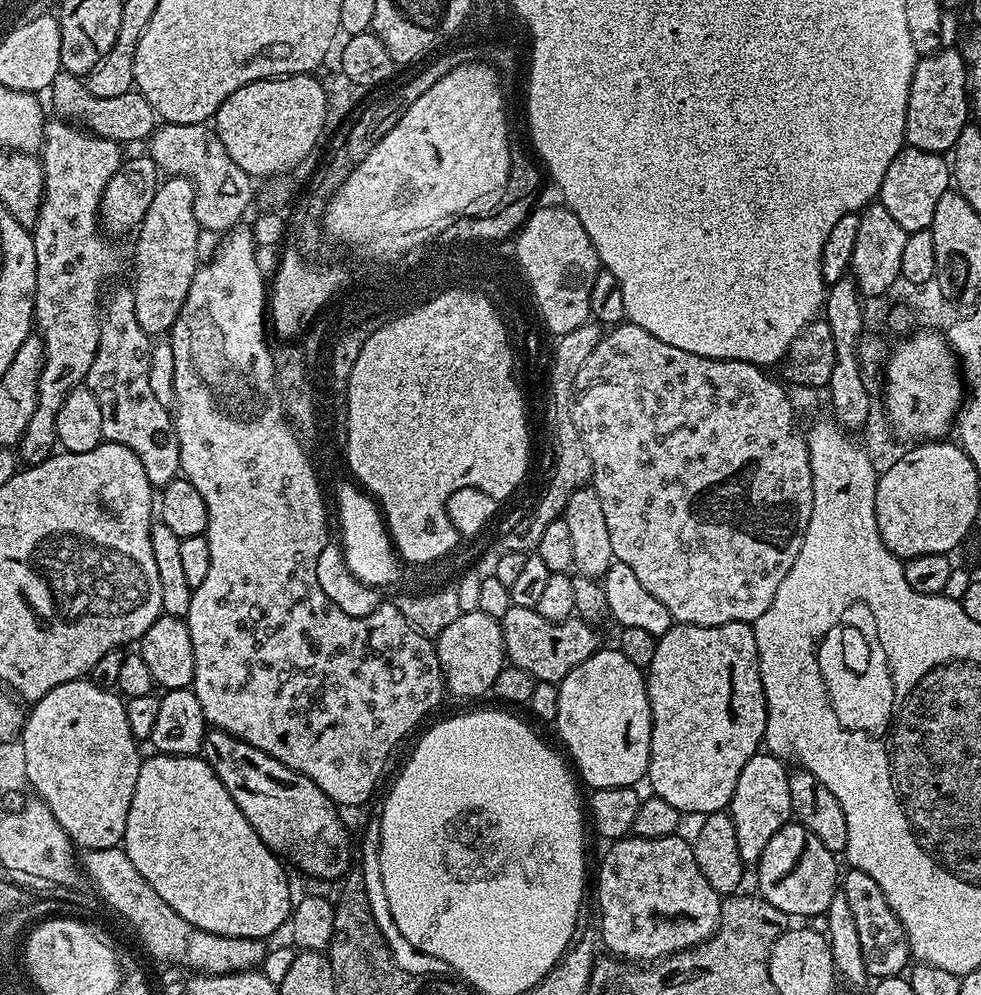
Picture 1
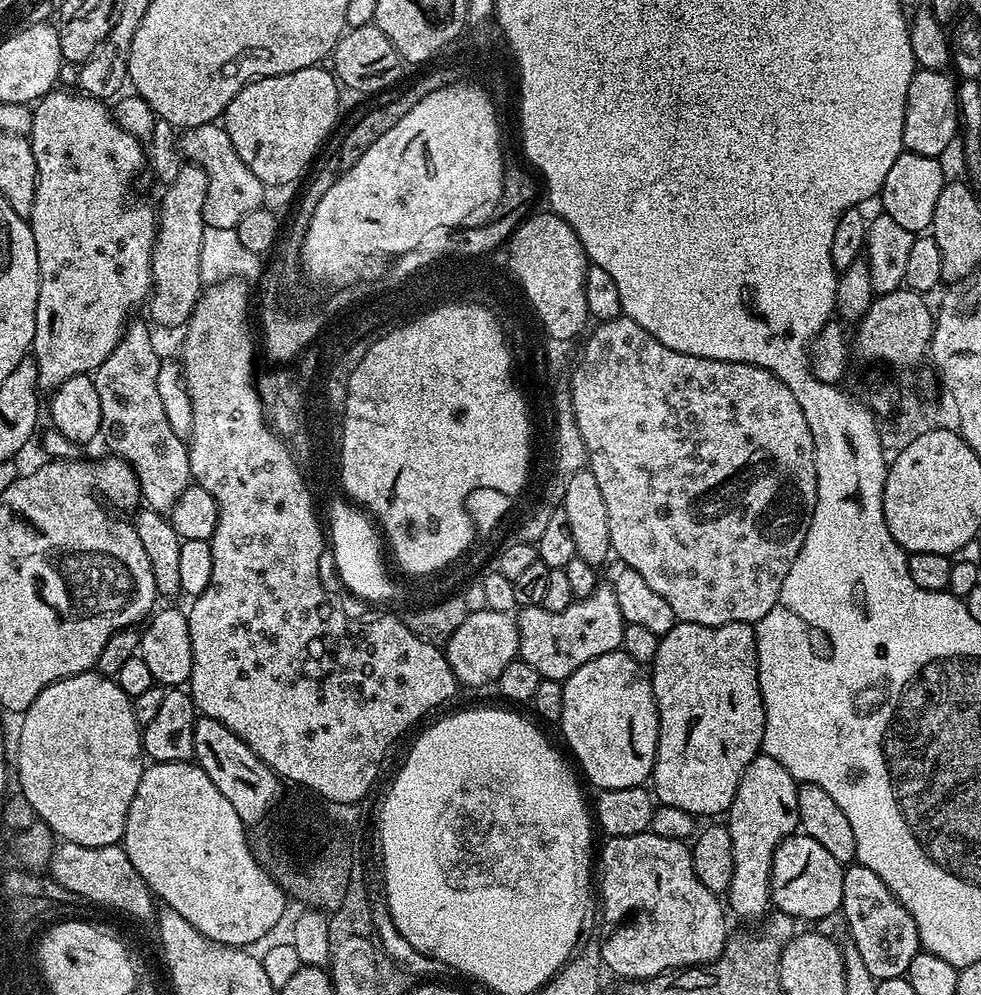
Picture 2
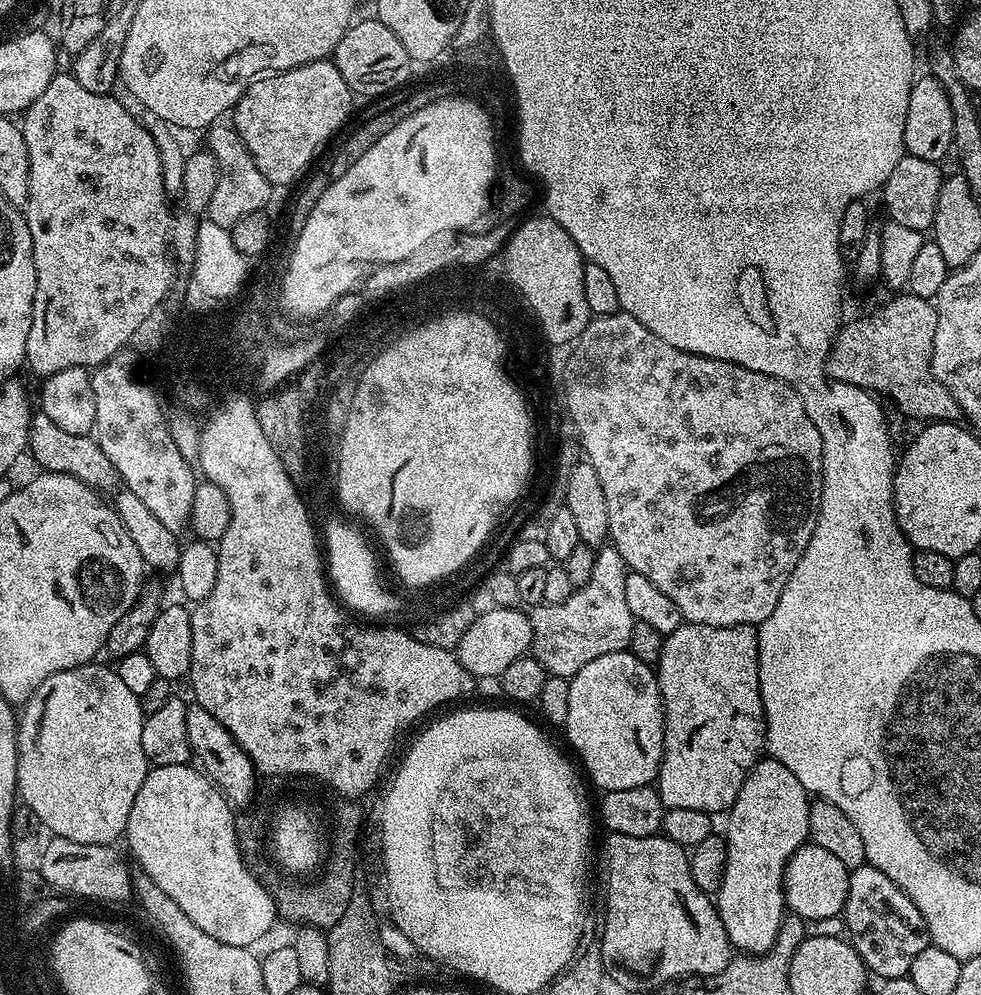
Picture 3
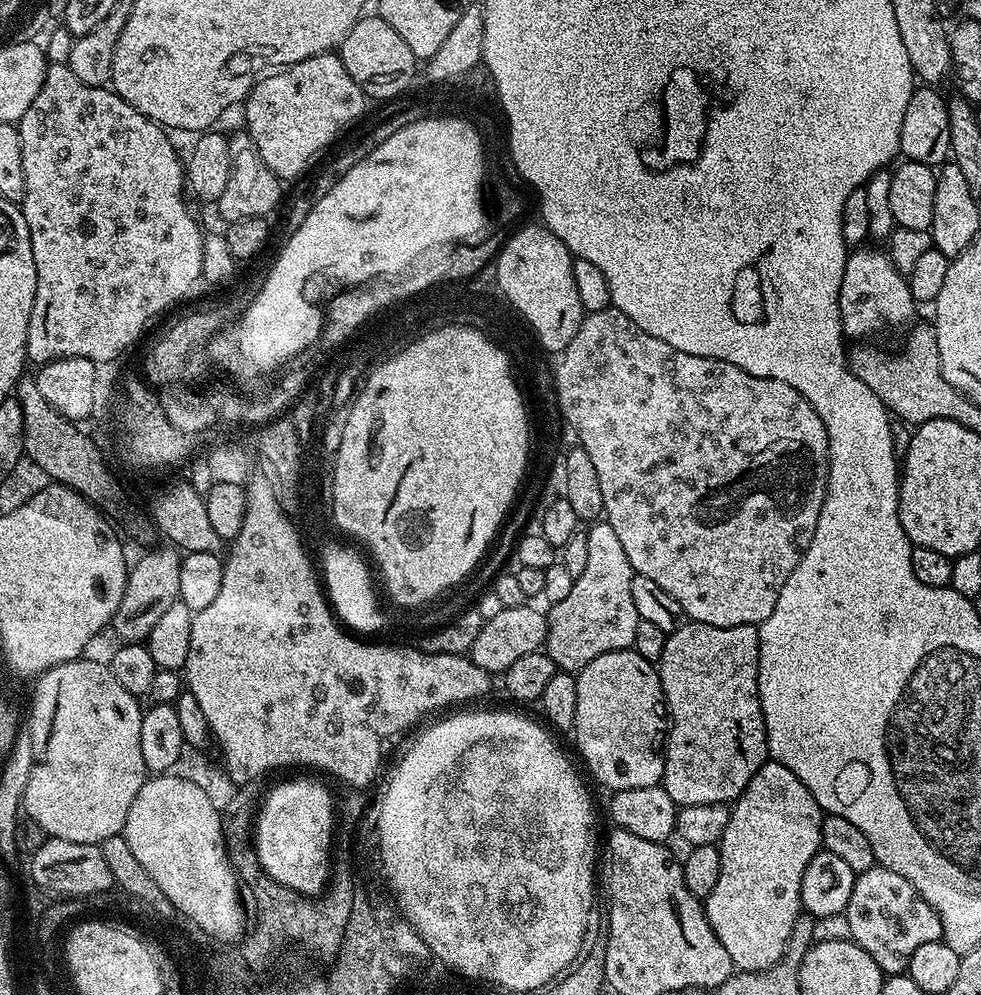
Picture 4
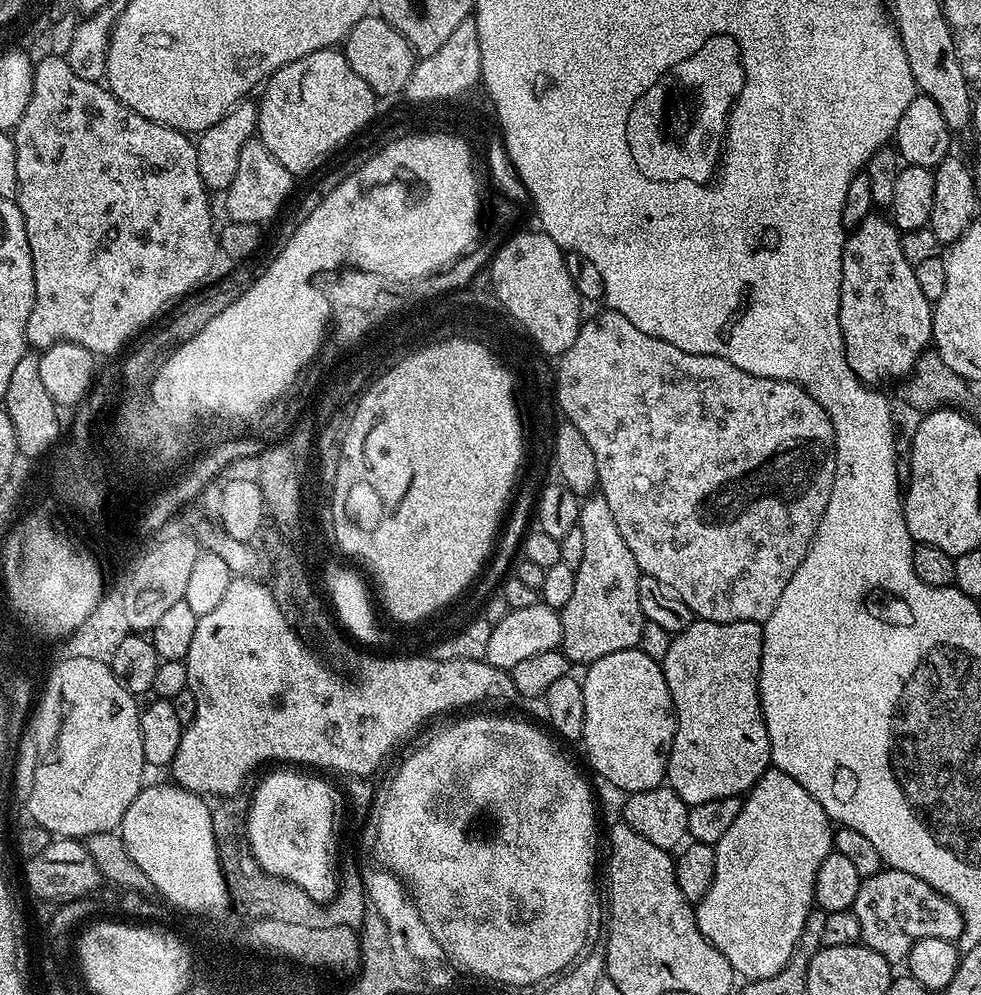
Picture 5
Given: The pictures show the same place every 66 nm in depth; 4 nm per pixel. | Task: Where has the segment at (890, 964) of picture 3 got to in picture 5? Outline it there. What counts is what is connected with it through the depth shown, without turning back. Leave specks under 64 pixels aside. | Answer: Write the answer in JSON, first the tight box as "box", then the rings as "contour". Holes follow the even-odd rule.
{"box":[851,867,964,966],"contour":[[[885,867],[878,874],[865,876],[860,881],[860,889],[852,903],[851,912],[857,916],[858,926],[861,927],[860,940],[865,948],[882,954],[889,964],[896,966],[898,962],[907,961],[908,951],[922,938],[946,938],[959,941],[964,933],[964,916],[954,902],[950,902],[938,890],[934,890],[922,878],[914,878],[914,874],[906,874],[897,868]]]}

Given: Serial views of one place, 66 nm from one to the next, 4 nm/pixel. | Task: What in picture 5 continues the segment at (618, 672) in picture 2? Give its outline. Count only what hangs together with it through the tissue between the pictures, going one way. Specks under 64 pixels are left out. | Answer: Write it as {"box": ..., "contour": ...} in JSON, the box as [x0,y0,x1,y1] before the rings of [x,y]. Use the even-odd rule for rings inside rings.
{"box":[582,647,676,794],"contour":[[[639,647],[618,650],[618,654],[606,654],[598,662],[587,665],[584,685],[586,702],[586,722],[582,745],[588,755],[588,764],[608,784],[621,788],[624,794],[645,792],[661,787],[665,783],[668,770],[668,751],[672,749],[672,739],[676,733],[676,718],[672,707],[672,695],[666,686],[666,678],[661,661],[650,658]]]}

